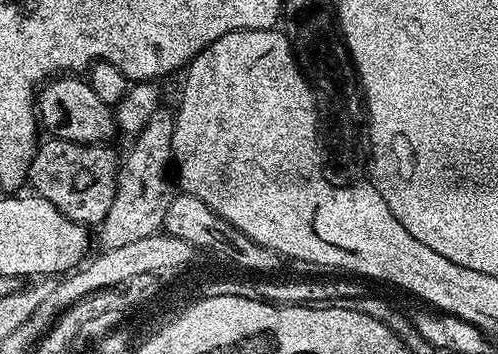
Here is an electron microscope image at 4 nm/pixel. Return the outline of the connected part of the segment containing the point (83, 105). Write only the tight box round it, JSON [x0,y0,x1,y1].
[36,74,118,144]

